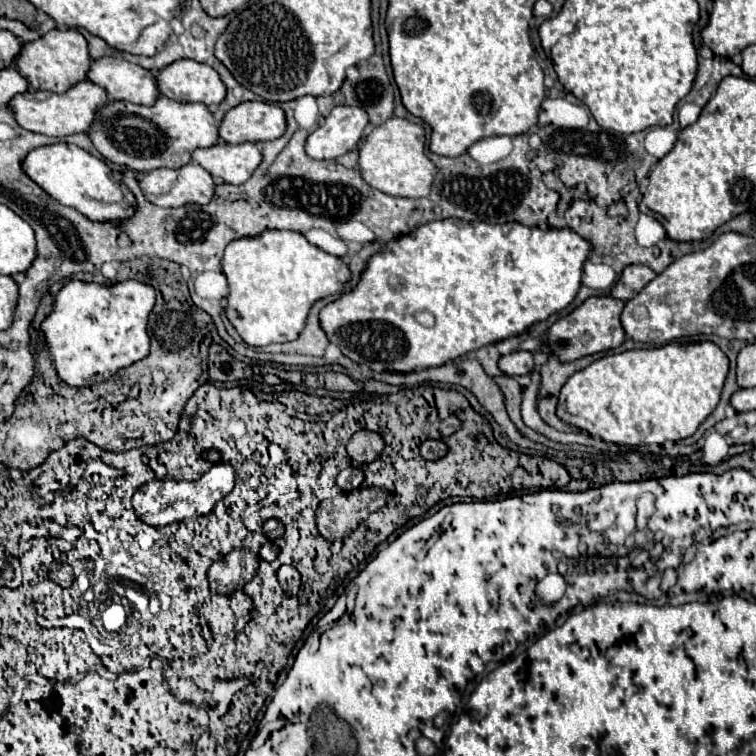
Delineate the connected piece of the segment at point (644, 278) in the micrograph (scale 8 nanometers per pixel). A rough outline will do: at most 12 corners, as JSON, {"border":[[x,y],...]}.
{"border":[[649,266],[623,270],[611,296],[637,296],[657,274]]}

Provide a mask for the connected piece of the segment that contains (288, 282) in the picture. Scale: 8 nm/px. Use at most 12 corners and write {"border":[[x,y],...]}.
{"border":[[269,230],[225,248],[225,314],[291,342],[351,280],[343,258]]}

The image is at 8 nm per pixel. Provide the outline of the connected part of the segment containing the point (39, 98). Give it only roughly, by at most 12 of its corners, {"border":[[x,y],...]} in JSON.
{"border":[[91,80],[65,94],[9,102],[19,126],[45,136],[87,132],[109,102]]}

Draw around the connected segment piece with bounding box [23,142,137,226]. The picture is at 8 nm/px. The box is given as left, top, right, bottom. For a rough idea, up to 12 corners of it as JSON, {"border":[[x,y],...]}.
{"border":[[75,144],[33,150],[23,168],[51,198],[121,226],[137,200]]}

